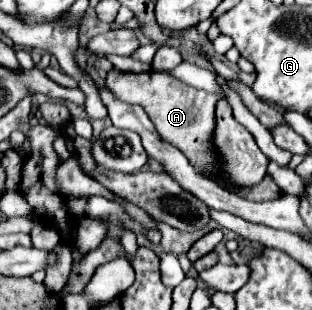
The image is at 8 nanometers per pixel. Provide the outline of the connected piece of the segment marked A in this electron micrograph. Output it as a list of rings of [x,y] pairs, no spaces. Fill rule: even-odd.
[[[112,68],[106,76],[106,86],[120,102],[142,106],[144,112],[148,114],[148,118],[152,120],[152,124],[156,126],[156,132],[160,134],[160,138],[164,142],[170,142],[172,146],[180,148],[180,152],[184,152],[184,156],[188,156],[188,162],[196,168],[196,172],[200,172],[200,176],[208,176],[214,184],[220,184],[220,188],[232,192],[232,194],[244,196],[246,200],[254,200],[254,202],[272,200],[282,194],[282,190],[276,186],[276,182],[272,180],[270,174],[260,184],[254,184],[254,186],[238,186],[238,184],[222,180],[222,172],[220,172],[222,156],[218,154],[218,150],[214,146],[214,128],[216,128],[214,110],[216,110],[216,102],[220,100],[216,94],[192,88],[192,86],[184,84],[182,80],[176,80],[172,74],[156,72],[156,70],[122,72],[122,70]]]

